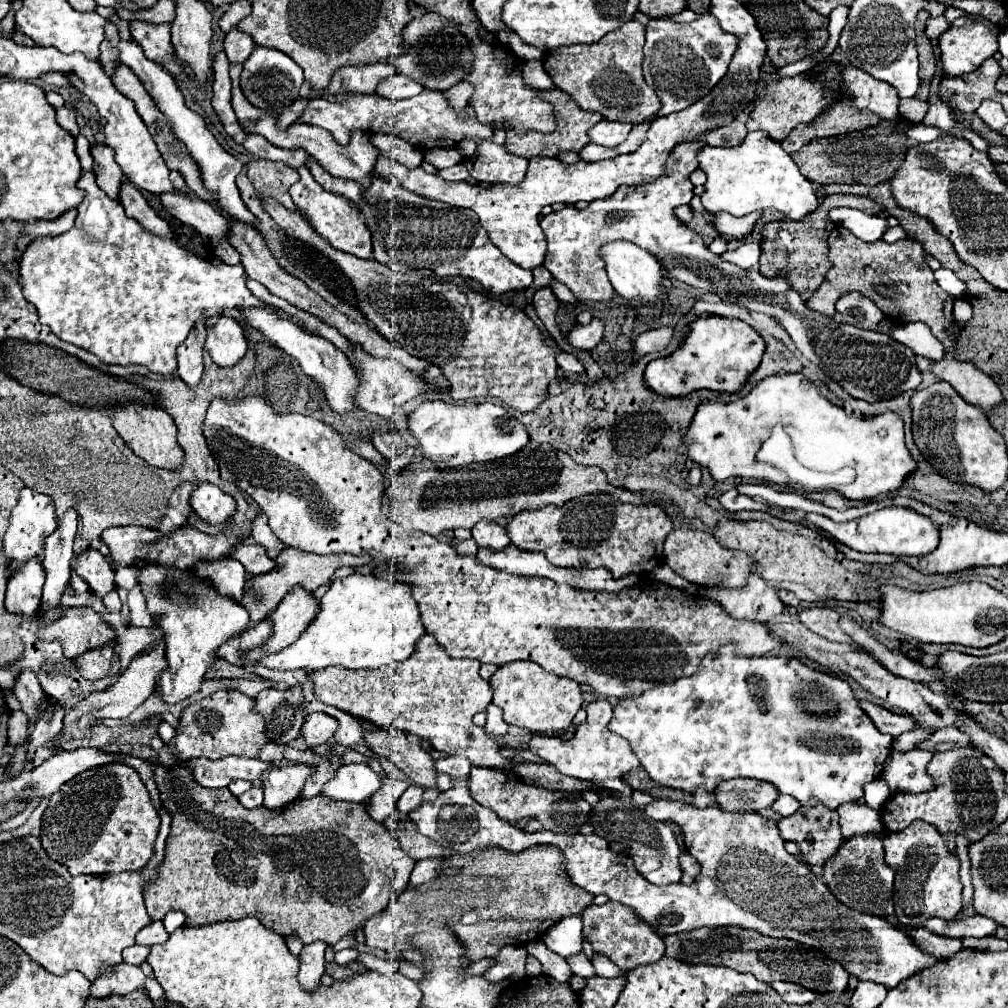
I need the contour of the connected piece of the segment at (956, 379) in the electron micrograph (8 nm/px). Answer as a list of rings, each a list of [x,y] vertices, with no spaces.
[[[951,354],[933,364],[933,374],[939,380],[949,382],[965,402],[979,406],[981,410],[991,410],[1003,404],[999,386],[985,372],[969,362],[955,360]]]

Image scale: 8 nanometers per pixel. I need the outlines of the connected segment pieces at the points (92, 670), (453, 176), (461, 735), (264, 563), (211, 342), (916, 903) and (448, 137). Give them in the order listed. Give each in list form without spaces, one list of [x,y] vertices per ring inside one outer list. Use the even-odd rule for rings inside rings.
[[[103,646],[97,650],[89,650],[87,654],[81,654],[73,662],[75,662],[81,676],[85,676],[87,680],[99,680],[99,678],[105,678],[109,674],[113,654],[115,652],[111,646]]]
[[[457,164],[457,166],[451,166],[451,168],[445,168],[445,170],[439,170],[437,172],[441,178],[445,180],[469,180],[469,172],[463,164]]]
[[[425,634],[413,656],[405,662],[373,670],[331,666],[311,672],[311,680],[315,684],[317,700],[337,706],[355,718],[371,722],[379,728],[417,734],[429,740],[439,752],[469,758],[473,766],[511,772],[511,764],[501,754],[495,738],[471,722],[473,714],[487,710],[491,704],[491,686],[479,676],[479,666],[481,662],[477,660],[453,660],[431,634]]]
[[[237,542],[229,554],[229,558],[241,562],[245,566],[247,576],[257,576],[257,574],[265,574],[269,570],[273,570],[275,562],[267,556],[267,552],[263,550],[263,546],[259,544],[251,544],[251,542]]]
[[[213,316],[205,322],[205,326],[205,348],[211,352],[213,362],[223,368],[235,366],[247,350],[247,338],[243,334],[243,328],[227,316]]]
[[[921,820],[911,822],[901,832],[885,832],[885,862],[895,868],[895,916],[903,926],[917,928],[925,920],[937,916],[953,920],[961,912],[959,860],[945,846],[935,826]]]
[[[425,90],[419,96],[413,96],[407,100],[391,100],[391,98],[385,98],[379,94],[357,94],[345,102],[327,102],[323,98],[315,98],[309,102],[309,106],[305,106],[305,110],[301,114],[301,122],[319,126],[319,128],[331,132],[333,138],[337,140],[337,144],[341,145],[348,144],[351,130],[393,132],[419,150],[437,148],[437,146],[441,146],[441,140],[449,148],[451,144],[457,144],[465,138],[475,138],[475,136],[485,140],[485,142],[481,142],[481,146],[491,146],[489,138],[493,136],[491,126],[481,124],[475,118],[471,106],[467,106],[467,118],[463,118],[447,106],[441,92],[433,92],[433,90]]]

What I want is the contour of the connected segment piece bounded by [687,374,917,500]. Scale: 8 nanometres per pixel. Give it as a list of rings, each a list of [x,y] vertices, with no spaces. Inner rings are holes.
[[[803,374],[769,376],[747,396],[729,404],[701,402],[687,430],[687,438],[691,440],[689,458],[693,458],[699,466],[709,468],[711,476],[719,482],[731,476],[743,476],[781,484],[781,476],[785,480],[785,474],[755,460],[757,450],[771,436],[775,424],[783,424],[791,430],[799,452],[823,452],[821,472],[831,474],[831,478],[823,480],[807,478],[807,488],[789,480],[789,488],[805,492],[835,490],[849,500],[869,500],[879,494],[899,490],[905,478],[909,478],[909,474],[917,468],[917,462],[905,446],[903,418],[897,412],[885,412],[869,418],[847,414],[841,406],[823,398],[815,384]]]

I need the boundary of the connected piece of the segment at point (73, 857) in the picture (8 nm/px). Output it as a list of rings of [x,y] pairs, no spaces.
[[[121,762],[87,770],[69,780],[51,796],[41,822],[43,850],[55,862],[65,864],[73,876],[141,870],[153,856],[157,834],[157,808],[139,774]]]

